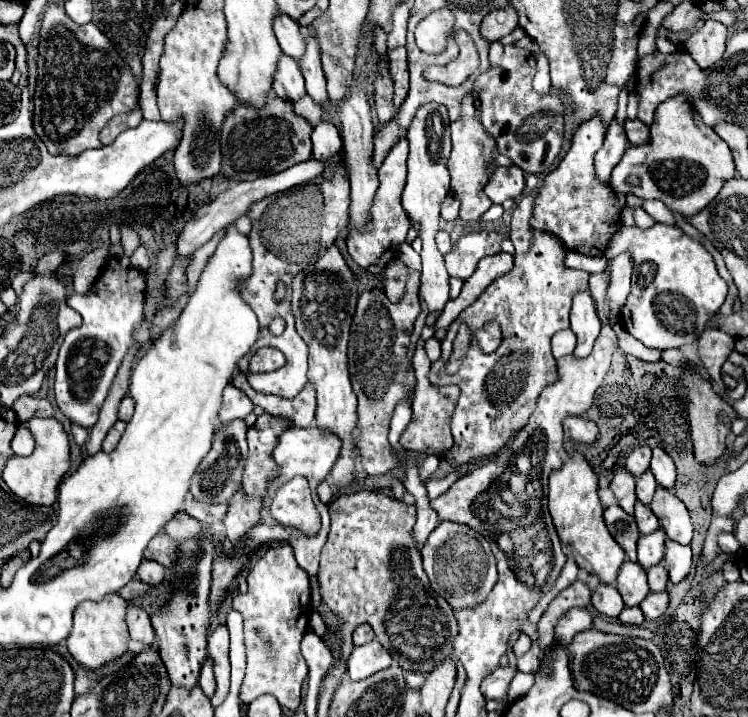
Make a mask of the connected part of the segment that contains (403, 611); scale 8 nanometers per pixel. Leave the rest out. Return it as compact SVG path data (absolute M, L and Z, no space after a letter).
M362 490L354 494L338 496L328 506L330 510L330 532L328 540L322 550L320 570L318 570L318 584L322 600L328 608L340 618L340 636L342 636L342 652L348 660L352 652L352 632L360 624L370 624L376 638L386 650L400 664L402 670L412 670L420 674L432 672L436 664L444 658L454 656L454 638L458 636L458 626L454 618L452 606L436 596L428 584L428 578L422 570L420 550L412 540L412 528L416 522L416 506L402 504L392 500L382 492Z

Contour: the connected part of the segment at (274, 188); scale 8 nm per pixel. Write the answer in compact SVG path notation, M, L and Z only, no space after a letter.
M308 160L308 162L304 162L304 164L296 164L296 166L288 168L288 170L278 172L278 174L272 174L272 176L260 176L260 178L256 178L256 180L252 180L252 182L236 182L236 184L232 184L232 186L230 186L228 190L224 190L216 200L204 204L204 206L186 222L186 226L182 228L182 232L180 232L180 236L178 236L178 242L176 242L176 246L178 246L178 256L184 258L184 260L188 260L188 262L192 262L194 252L196 252L200 246L204 246L218 230L226 228L226 226L228 226L230 222L234 222L236 218L248 214L248 210L250 210L250 206L252 206L254 202L258 202L258 200L262 200L262 198L266 198L266 196L272 196L272 194L286 192L286 190L290 190L290 188L294 188L294 186L300 186L300 184L304 184L304 182L316 178L316 176L324 170L324 166L328 166L328 164L330 164L330 162Z

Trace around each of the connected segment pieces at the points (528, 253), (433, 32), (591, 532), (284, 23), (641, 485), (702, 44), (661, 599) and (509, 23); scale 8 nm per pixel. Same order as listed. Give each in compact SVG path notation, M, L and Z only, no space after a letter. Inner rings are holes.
M536 192L524 196L516 204L512 214L510 240L516 248L514 268L506 276L490 284L472 306L460 312L460 316L448 328L446 338L441 341L440 358L430 366L428 380L432 386L456 384L462 392L452 416L454 446L438 454L440 460L448 460L456 466L496 456L498 450L504 448L508 440L528 424L540 392L558 380L556 360L550 352L550 340L556 332L568 328L574 294L588 290L590 274L564 266L566 248L560 244L560 240L556 240L556 236L552 234L532 232L528 220L532 216L534 196ZM460 322L466 322L472 332L488 322L498 322L502 330L502 344L496 352L484 354L480 346L472 342L460 370L452 376L442 376L440 370L453 350Z
M436 10L416 26L416 44L426 54L442 54L448 36L454 28L454 14L450 10Z
M574 452L568 462L552 472L548 484L548 510L558 532L558 538L564 546L570 548L576 564L584 568L588 574L598 576L600 582L616 586L616 576L626 556L620 552L620 546L612 540L604 520L602 520L602 504L598 500L598 478L592 472L590 464L582 458L582 454Z
M280 14L274 22L274 32L276 32L278 44L286 56L290 56L294 60L300 60L304 56L304 50L306 50L304 38L298 30L298 24L292 18Z
M646 470L642 476L638 476L636 478L636 494L638 494L638 500L648 506L652 502L652 496L654 496L656 486L658 484L656 484L656 480L654 480L654 476L652 476L650 470Z
M706 20L704 26L684 42L684 46L688 54L694 56L694 60L702 70L710 70L724 54L726 36L728 36L728 28L724 24Z
M650 592L650 594L642 600L642 604L640 604L640 610L642 610L644 616L650 618L650 620L660 618L660 616L666 612L666 608L668 608L668 592L660 592L660 594Z
M508 4L506 8L496 8L496 10L490 10L484 20L482 20L482 26L480 26L480 32L486 40L494 42L506 34L510 34L514 28L518 26L518 14L516 10L512 8L512 4Z

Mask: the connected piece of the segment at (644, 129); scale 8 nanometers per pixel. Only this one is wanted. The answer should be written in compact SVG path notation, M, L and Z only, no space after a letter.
M638 118L636 120L626 120L624 122L624 132L626 132L630 144L646 144L648 136L650 136L648 126L642 124Z

